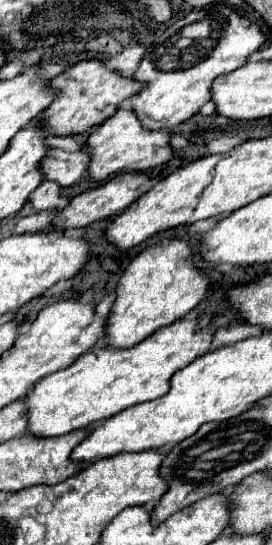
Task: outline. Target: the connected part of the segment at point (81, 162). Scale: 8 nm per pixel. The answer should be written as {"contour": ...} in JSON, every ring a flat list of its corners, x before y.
{"contour":[[51,149,43,159,45,179,57,181,63,187,75,185,87,173,89,161,91,161,91,155,87,155,87,151,83,149,75,153,67,153,63,149]]}

